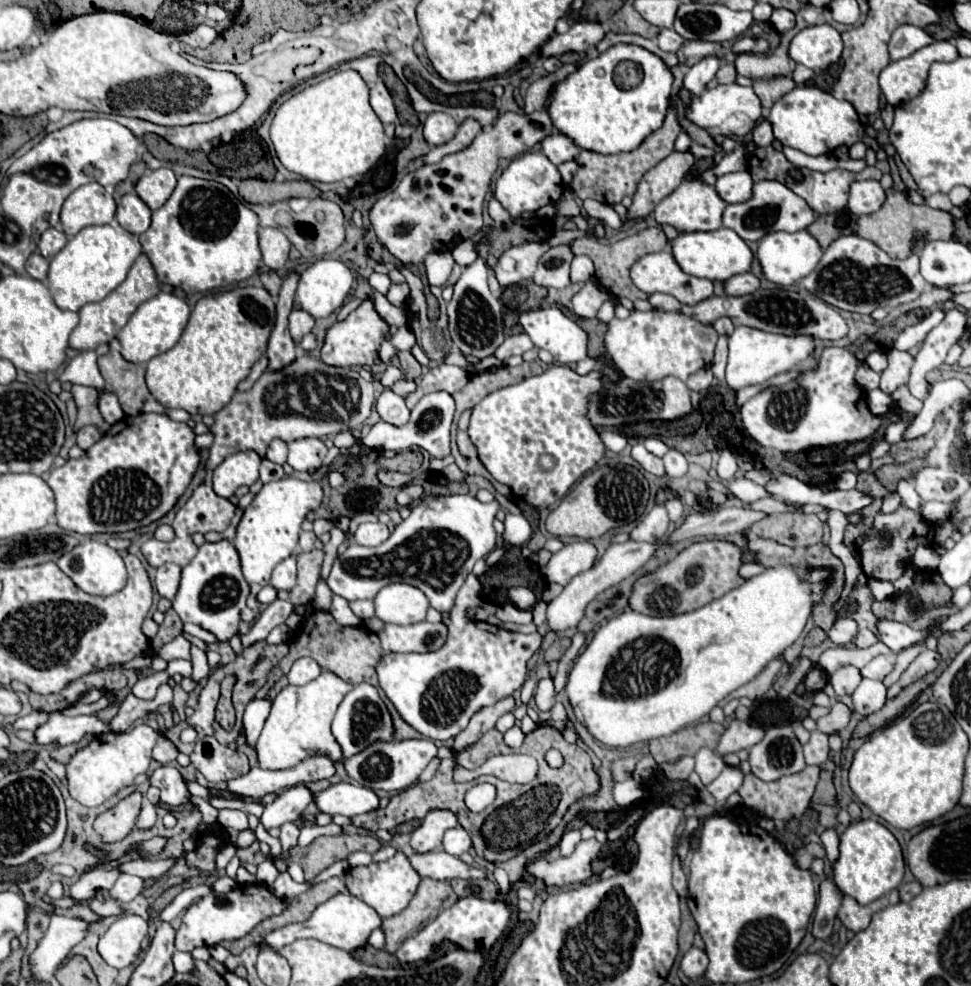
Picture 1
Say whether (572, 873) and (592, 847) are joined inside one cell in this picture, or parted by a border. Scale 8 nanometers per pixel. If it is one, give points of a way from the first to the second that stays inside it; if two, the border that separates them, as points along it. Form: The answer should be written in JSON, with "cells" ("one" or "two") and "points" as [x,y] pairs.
{"cells":"one","points":[[579,860]]}

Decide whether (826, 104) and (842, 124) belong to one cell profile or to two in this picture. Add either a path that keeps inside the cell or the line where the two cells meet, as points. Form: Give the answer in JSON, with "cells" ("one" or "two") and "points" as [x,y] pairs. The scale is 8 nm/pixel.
{"cells":"one","points":[[830,118]]}

